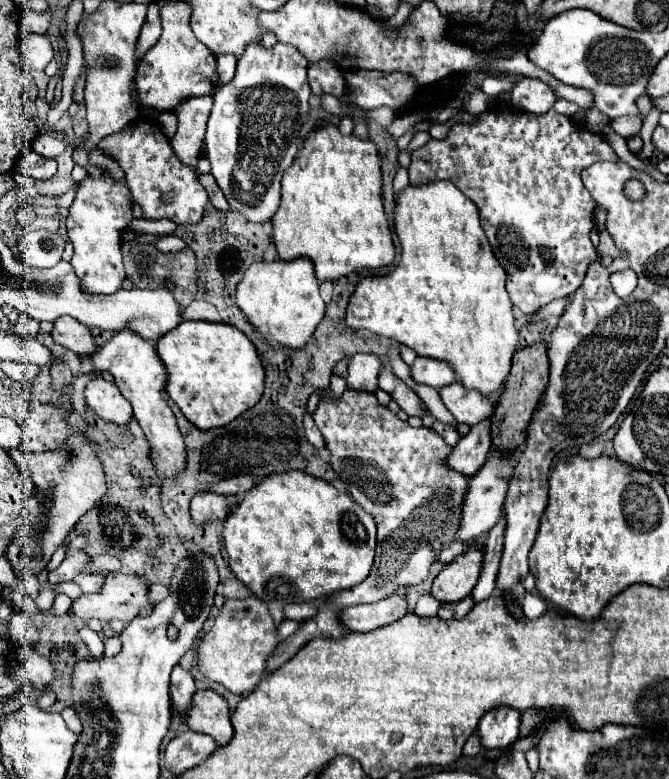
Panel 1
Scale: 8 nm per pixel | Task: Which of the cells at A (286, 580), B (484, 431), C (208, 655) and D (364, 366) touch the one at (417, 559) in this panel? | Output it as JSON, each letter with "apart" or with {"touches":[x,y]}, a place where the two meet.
{"A":{"touches":[372,518]},"B":{"touches":[451,468]},"C":{"touches":[270,655]},"D":{"touches":[360,390]}}

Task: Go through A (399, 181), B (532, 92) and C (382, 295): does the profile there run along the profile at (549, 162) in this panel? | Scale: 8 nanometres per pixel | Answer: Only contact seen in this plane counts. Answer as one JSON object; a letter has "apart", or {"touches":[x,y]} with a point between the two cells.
{"A":{"touches":[408,176]},"B":{"touches":[529,113]},"C":{"touches":[482,228]}}

